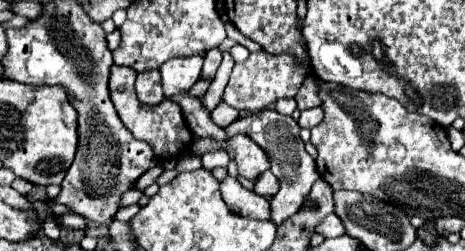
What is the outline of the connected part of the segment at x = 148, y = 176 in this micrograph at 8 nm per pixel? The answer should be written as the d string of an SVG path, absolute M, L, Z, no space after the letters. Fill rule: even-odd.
M155 166L155 168L151 168L149 172L145 172L145 178L137 182L137 188L139 188L139 190L143 190L143 186L147 188L147 186L155 184L155 180L157 180L161 174L163 174L163 168L161 168L161 166Z

